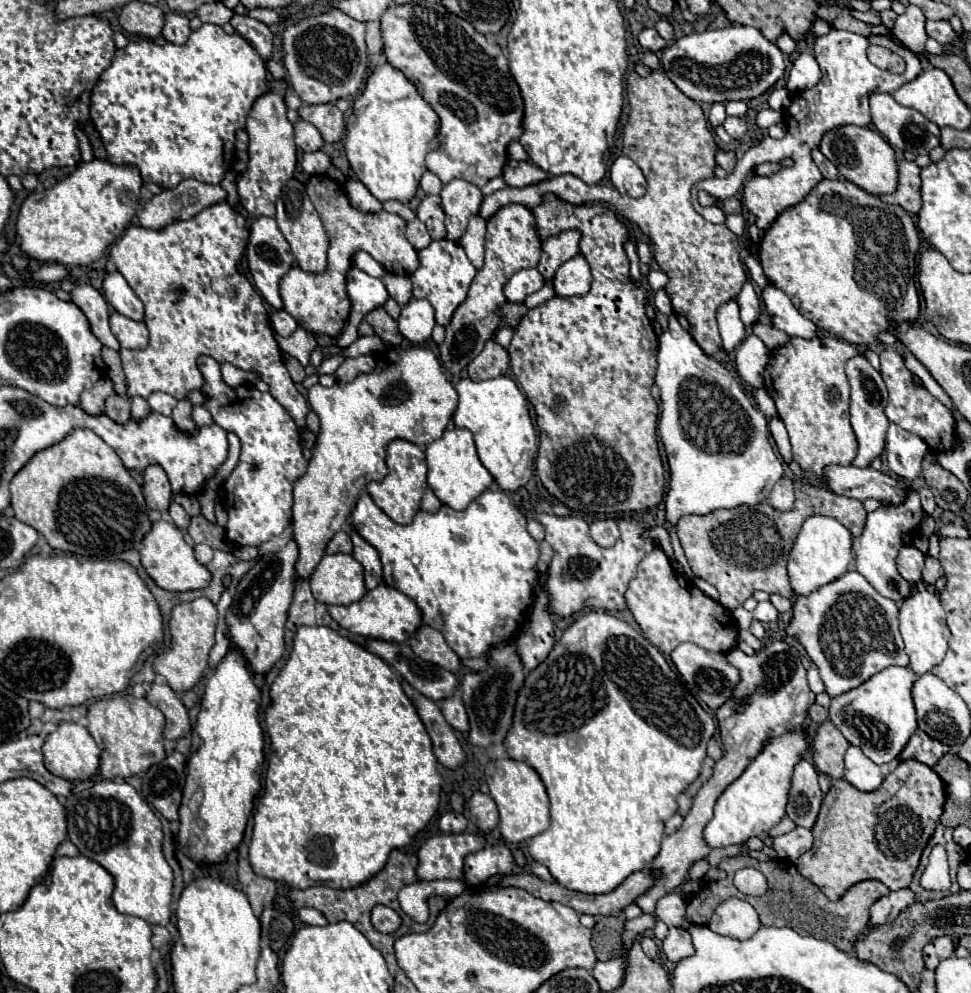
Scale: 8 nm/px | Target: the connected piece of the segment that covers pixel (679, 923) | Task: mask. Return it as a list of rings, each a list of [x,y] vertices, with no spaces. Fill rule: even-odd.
[[[669,893],[665,895],[659,903],[657,903],[657,917],[669,925],[669,927],[683,927],[689,929],[689,921],[685,917],[685,909],[687,909],[687,901],[681,893]]]

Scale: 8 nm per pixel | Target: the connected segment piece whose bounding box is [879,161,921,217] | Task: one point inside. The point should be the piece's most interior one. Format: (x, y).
(908, 195)

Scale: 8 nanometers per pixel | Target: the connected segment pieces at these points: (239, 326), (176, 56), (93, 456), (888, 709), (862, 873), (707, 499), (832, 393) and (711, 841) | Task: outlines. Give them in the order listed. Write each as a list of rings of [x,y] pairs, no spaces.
[[[215,203],[205,207],[195,217],[167,225],[161,231],[139,225],[129,227],[123,237],[111,245],[109,259],[117,265],[117,271],[127,279],[129,287],[143,301],[145,325],[149,329],[149,345],[145,349],[119,349],[129,399],[135,395],[147,399],[155,391],[163,391],[175,399],[187,399],[189,391],[203,387],[203,375],[197,369],[197,357],[211,355],[217,359],[217,363],[233,363],[245,371],[259,373],[261,379],[269,385],[271,395],[285,407],[297,427],[305,427],[305,415],[309,411],[307,401],[295,389],[289,377],[281,349],[277,347],[277,341],[269,329],[263,301],[253,285],[237,273],[237,263],[241,261],[247,237],[249,231],[245,227],[245,217],[233,211],[227,203]]]
[[[203,25],[183,45],[157,45],[151,39],[129,41],[125,49],[117,49],[111,67],[93,89],[91,121],[101,135],[109,161],[137,167],[145,183],[157,183],[163,189],[171,189],[183,179],[221,183],[233,163],[235,133],[245,129],[253,101],[267,89],[265,75],[267,69],[259,53],[241,35],[227,35],[219,25]]]
[[[77,427],[63,441],[35,453],[13,477],[9,491],[14,516],[35,527],[47,539],[47,543],[59,551],[107,559],[133,547],[139,549],[143,537],[151,529],[141,485],[133,479],[119,455],[91,429]]]
[[[887,667],[859,687],[835,697],[829,707],[829,719],[845,739],[859,747],[873,763],[891,763],[899,757],[917,729],[915,705],[911,699],[911,687],[915,681],[917,675],[909,667]]]
[[[913,759],[899,763],[883,785],[871,793],[855,789],[845,779],[835,779],[812,828],[812,832],[821,832],[821,839],[814,837],[814,845],[798,858],[795,866],[831,901],[837,901],[851,885],[865,879],[877,879],[891,891],[909,887],[921,851],[943,813],[943,803],[945,785],[937,779],[937,773]]]
[[[669,315],[669,327],[659,335],[657,361],[659,367],[655,383],[661,389],[659,435],[671,469],[669,493],[665,497],[667,521],[677,523],[683,515],[691,513],[707,515],[715,509],[735,509],[767,501],[773,485],[783,477],[783,463],[767,437],[767,419],[747,399],[735,377],[699,349],[693,337],[679,325],[675,315]]]
[[[793,337],[787,345],[771,351],[767,375],[771,379],[773,389],[767,389],[767,393],[773,397],[777,405],[777,415],[787,427],[789,441],[793,447],[793,461],[803,471],[813,473],[815,477],[823,477],[823,469],[827,465],[851,465],[853,455],[857,453],[857,441],[849,423],[849,381],[845,377],[845,363],[853,355],[855,347],[837,337]]]
[[[787,731],[785,735],[771,739],[769,747],[765,747],[765,751],[761,751],[761,755],[741,773],[741,777],[737,777],[717,799],[715,815],[703,831],[707,847],[717,849],[727,845],[743,845],[749,837],[759,837],[775,827],[785,817],[789,779],[797,759],[801,759],[805,751],[809,751],[809,743],[803,731]]]

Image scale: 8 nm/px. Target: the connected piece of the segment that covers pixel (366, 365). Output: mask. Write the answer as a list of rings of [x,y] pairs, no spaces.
[[[359,355],[359,357],[347,357],[339,369],[335,371],[335,379],[337,381],[353,381],[359,373],[365,371],[373,371],[375,367],[375,359],[371,355]]]

